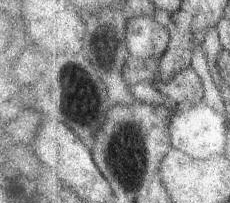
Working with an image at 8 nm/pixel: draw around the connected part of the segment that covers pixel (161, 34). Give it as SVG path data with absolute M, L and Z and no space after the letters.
M138 16L128 21L128 49L134 58L161 60L167 54L168 47L172 47L172 31L155 21L154 17Z

